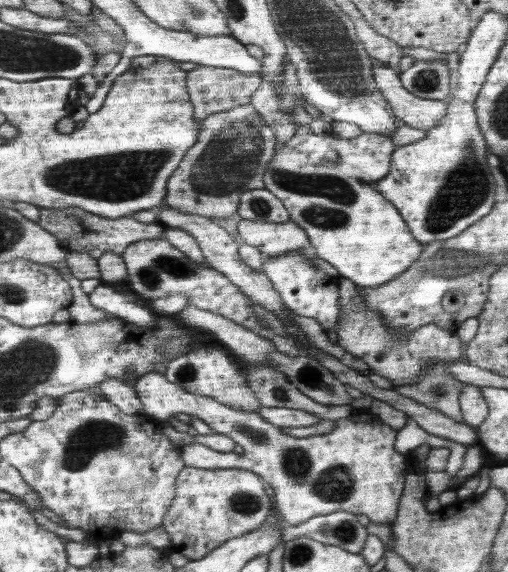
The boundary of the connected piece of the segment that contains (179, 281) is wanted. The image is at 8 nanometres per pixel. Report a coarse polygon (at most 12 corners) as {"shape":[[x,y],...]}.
{"shape":[[164,237],[122,255],[127,286],[151,300],[177,293],[300,355],[294,341],[257,322],[247,297]]}

